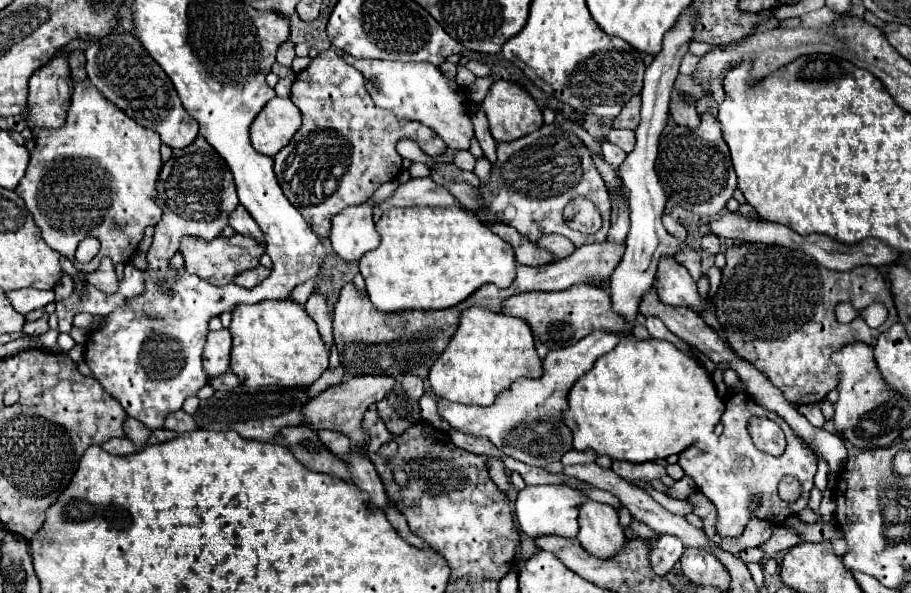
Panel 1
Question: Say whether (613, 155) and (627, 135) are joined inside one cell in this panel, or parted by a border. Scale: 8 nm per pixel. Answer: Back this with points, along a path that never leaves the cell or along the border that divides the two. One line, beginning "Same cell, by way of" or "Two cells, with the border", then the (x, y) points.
Two cells, with the border (606, 139), (612, 142), (612, 144), (619, 146), (627, 155)

